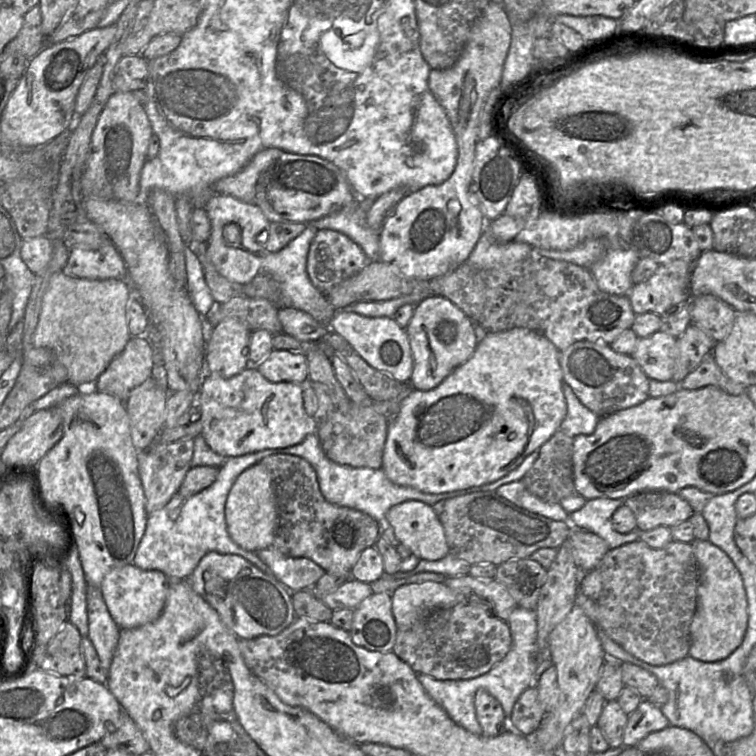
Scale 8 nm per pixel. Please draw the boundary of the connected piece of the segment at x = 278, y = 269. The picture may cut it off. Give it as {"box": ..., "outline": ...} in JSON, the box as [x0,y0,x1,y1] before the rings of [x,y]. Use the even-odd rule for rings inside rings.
{"box":[260,226,338,326],"outline":[[[307,226],[307,228],[286,247],[278,252],[268,253],[261,264],[260,272],[273,277],[280,286],[281,300],[276,303],[280,307],[292,307],[310,314],[319,323],[329,326],[332,318],[338,312],[312,284],[306,269],[307,255],[311,242],[318,229]]]}

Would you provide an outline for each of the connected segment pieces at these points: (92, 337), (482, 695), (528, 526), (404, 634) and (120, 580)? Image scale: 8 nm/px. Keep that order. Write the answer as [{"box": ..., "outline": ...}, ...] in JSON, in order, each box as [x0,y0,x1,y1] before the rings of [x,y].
[{"box":[33,270,133,386],"outline":[[[64,270],[54,273],[49,281],[49,285],[43,295],[41,312],[38,320],[38,324],[35,330],[33,344],[35,347],[49,348],[54,351],[59,359],[59,361],[64,365],[67,370],[68,381],[67,383],[88,386],[93,384],[98,377],[105,371],[110,362],[123,351],[126,344],[132,337],[128,327],[127,321],[127,304],[130,298],[131,291],[133,287],[129,279],[105,279],[105,280],[90,280],[86,278],[77,278],[70,276],[64,272]]]},{"box":[474,689,509,736],"outline":[[[478,689],[474,695],[476,717],[483,735],[496,736],[509,729],[500,702],[484,689]]]},{"box":[432,491,571,566],"outline":[[[495,491],[441,500],[432,508],[442,524],[448,553],[470,565],[491,563],[498,566],[509,560],[529,558],[540,548],[559,548],[571,533],[569,521],[557,521],[526,510]]]},{"box":[392,601,511,680],"outline":[[[461,601],[451,608],[435,609],[415,622],[409,629],[398,631],[392,652],[416,674],[426,674],[437,680],[472,679],[487,673],[501,661],[511,648],[508,623],[494,616],[479,601]]]},{"box":[100,564,171,629],"outline":[[[128,564],[110,571],[104,577],[100,589],[117,625],[121,629],[130,629],[158,619],[164,609],[171,581],[160,570],[143,570],[134,564]]]}]

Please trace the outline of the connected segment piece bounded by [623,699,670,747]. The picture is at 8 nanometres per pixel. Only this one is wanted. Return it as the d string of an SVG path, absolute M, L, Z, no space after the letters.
M642 699L636 710L628 716L623 735L623 746L636 746L650 733L663 730L669 725L670 722L662 713L661 708L648 699Z

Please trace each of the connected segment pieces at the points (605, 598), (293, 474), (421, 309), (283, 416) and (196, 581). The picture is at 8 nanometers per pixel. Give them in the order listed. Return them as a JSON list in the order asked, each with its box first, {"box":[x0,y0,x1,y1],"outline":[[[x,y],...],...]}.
[{"box":[595,539,699,665],"outline":[[[639,539],[609,549],[595,569],[600,573],[603,585],[602,592],[597,600],[597,621],[612,640],[636,658],[652,665],[669,664],[689,655],[690,624],[697,608],[697,588],[699,583],[699,568],[692,543],[672,540],[663,548],[656,549],[649,547],[644,541]]]},{"box":[259,454,381,575],"outline":[[[274,454],[263,458],[259,464],[270,473],[278,506],[279,520],[271,549],[288,557],[306,557],[322,567],[326,573],[350,575],[361,552],[374,546],[381,535],[381,523],[371,516],[354,509],[334,505],[322,495],[318,478],[312,465],[305,459],[288,454]]]},{"box":[406,296,478,390],"outline":[[[430,296],[416,304],[406,333],[413,356],[413,373],[409,383],[418,390],[436,388],[472,356],[478,345],[475,323],[443,296]]]},{"box":[196,364,317,458],"outline":[[[253,364],[231,378],[209,372],[196,397],[202,416],[200,435],[214,452],[227,458],[297,445],[317,430],[315,419],[304,409],[304,385],[270,382]]]},{"box":[185,552,297,639],"outline":[[[208,552],[185,580],[217,611],[222,622],[239,639],[277,635],[297,617],[292,594],[284,588],[283,582],[239,555]]]}]

